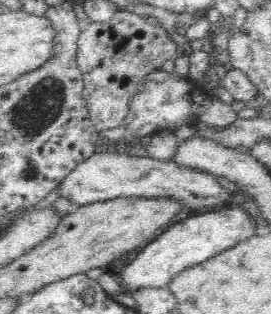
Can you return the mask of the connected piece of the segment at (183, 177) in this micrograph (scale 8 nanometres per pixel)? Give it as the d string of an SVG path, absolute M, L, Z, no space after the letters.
M115 152L95 153L92 157L84 159L60 183L58 194L81 206L128 197L173 198L181 202L183 209L196 214L209 211L217 205L221 206L231 199L232 193L221 186L213 174L173 160L131 157L127 153Z

